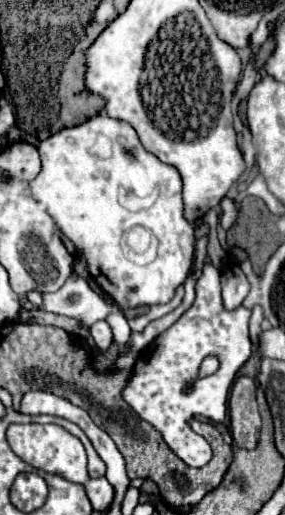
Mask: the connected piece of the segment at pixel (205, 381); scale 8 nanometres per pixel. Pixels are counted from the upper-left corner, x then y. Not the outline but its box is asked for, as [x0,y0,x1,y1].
[122,261,252,467]

